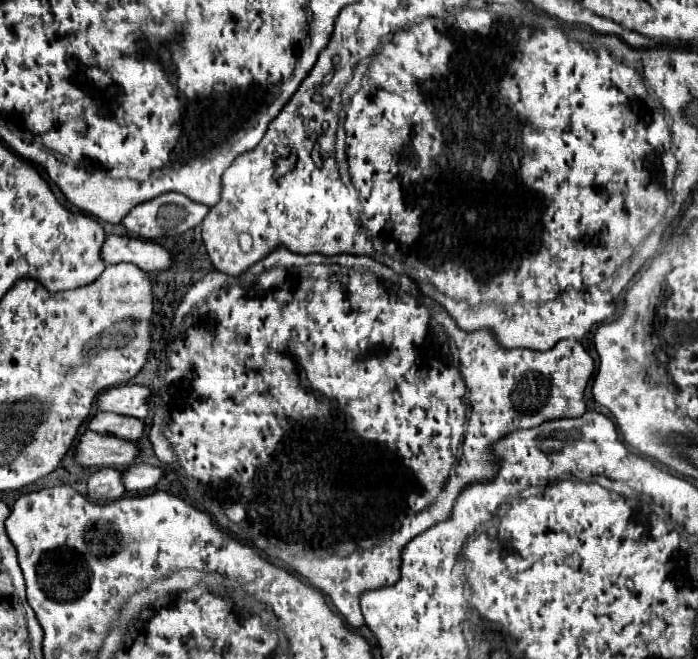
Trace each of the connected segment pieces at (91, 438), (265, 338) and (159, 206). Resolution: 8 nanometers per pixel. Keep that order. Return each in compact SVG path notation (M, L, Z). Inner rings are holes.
M84 432L76 448L76 460L84 466L120 466L128 468L140 454L138 442L126 442L110 434Z
M284 248L272 252L270 256L266 256L266 258L260 260L258 264L254 264L244 276L238 276L238 278L226 276L226 274L222 274L222 272L212 272L212 274L208 274L208 276L204 278L204 282L196 282L196 284L188 290L188 294L182 298L182 302L180 302L180 306L178 306L178 310L176 310L174 322L172 322L172 324L174 324L174 330L176 330L176 340L174 340L174 344L173 341L168 342L169 345L172 345L172 351L169 349L168 353L163 353L163 355L161 355L161 361L163 360L164 363L167 363L164 364L165 366L163 367L163 369L166 370L164 382L158 382L158 376L156 376L156 380L154 380L154 384L152 384L152 402L158 402L158 404L154 404L154 408L152 408L152 412L154 412L154 422L152 422L152 428L150 428L150 442L152 442L152 446L154 446L156 456L158 456L158 406L166 406L166 408L170 410L170 416L168 416L168 424L166 424L166 428L164 428L164 436L172 442L172 448L176 450L178 460L180 460L180 466L184 468L184 472L186 472L190 478L194 478L196 482L200 482L202 486L206 486L206 490L210 492L210 496L216 498L218 502L232 504L232 506L238 506L238 504L244 506L244 516L220 516L220 518L224 520L224 528L230 530L232 534L240 536L235 538L242 542L242 544L250 544L250 546L254 547L258 554L260 554L262 558L266 558L268 562L276 564L276 566L280 566L280 568L284 568L284 570L289 571L289 569L292 569L301 576L301 579L304 580L304 582L307 582L311 586L316 586L316 588L324 594L326 603L332 612L343 618L347 626L350 626L350 628L356 630L356 632L358 632L360 626L364 624L364 622L362 622L360 604L358 604L360 594L362 594L364 590L372 590L372 588L380 588L380 586L386 586L386 584L394 584L394 582L400 578L400 550L402 550L414 536L418 536L420 532L428 530L430 526L434 526L434 524L440 522L440 520L446 520L446 516L450 514L450 508L452 508L456 496L460 494L460 490L462 490L466 484L470 484L470 482L484 482L484 480L490 480L490 478L494 476L494 472L496 472L496 462L494 462L494 458L492 458L492 454L490 454L490 446L494 444L494 440L498 440L498 438L510 434L510 432L516 430L516 428L532 428L532 426L538 426L538 424L542 424L544 420L552 420L552 418L576 418L576 416L582 416L582 414L586 412L584 390L586 390L588 380L590 380L590 376L592 376L592 372L594 372L594 360L590 358L590 354L584 350L584 346L582 346L578 340L562 340L562 342L558 342L554 348L550 348L550 350L546 350L546 352L534 352L534 350L506 350L506 348L502 348L502 346L496 342L496 338L494 338L488 330L478 330L478 332L474 332L474 334L468 334L468 332L460 330L460 328L454 324L454 320L450 320L450 316L444 312L444 308L438 306L434 300L422 296L422 294L418 292L416 286L406 286L404 290L406 290L408 294L406 294L404 290L400 290L398 282L392 284L392 288L388 288L386 282L380 280L380 276L382 276L380 272L382 272L382 270L380 270L380 264L370 262L370 258L348 258L346 254L344 254L344 256L336 256L336 258L326 258L326 256L320 256L320 254L298 256L298 254L292 254L292 252L284 250ZM418 298L432 310L432 314L434 314L436 320L440 318L440 324L442 324L442 348L440 348L440 324L434 324L434 322L432 322L430 310L428 310ZM468 392L470 392L470 416L468 416L466 438L464 438L464 444L462 444L464 422L466 422L466 401ZM420 438L422 438L422 440L426 438L428 444L424 444L424 442L422 442L422 444L412 444L412 440L420 440ZM406 510L412 510L412 512L418 512L418 510L420 510L420 512L418 512L418 514L408 514L406 520L404 520L404 524L396 529L396 526L400 524L400 520L404 518Z
M166 192L166 194L162 194L162 196L156 196L156 198L148 200L148 202L142 202L140 206L136 206L136 208L122 220L122 224L124 224L134 236L154 240L154 238L160 238L160 236L164 236L164 234L176 236L176 234L182 234L182 232L198 226L198 224L204 220L204 216L208 214L208 210L210 210L208 206L198 204L198 202L194 202L194 200L178 194L178 192Z

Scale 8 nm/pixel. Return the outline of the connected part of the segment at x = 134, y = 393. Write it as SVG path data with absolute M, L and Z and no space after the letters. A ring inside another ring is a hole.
M124 384L124 386L116 386L116 388L106 390L98 398L96 406L98 406L98 410L110 410L110 412L124 414L124 416L146 418L150 412L148 398L150 398L148 386Z

